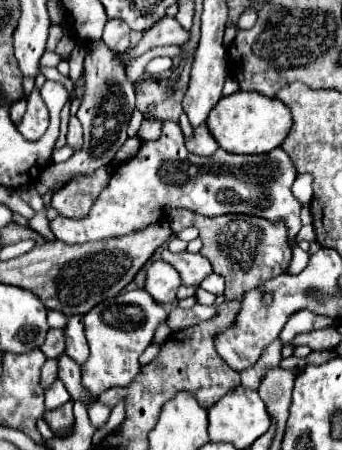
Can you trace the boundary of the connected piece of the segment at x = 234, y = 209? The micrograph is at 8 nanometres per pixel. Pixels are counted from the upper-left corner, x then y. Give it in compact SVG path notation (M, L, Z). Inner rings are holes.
M163 120L161 138L143 142L133 158L115 168L107 188L93 202L89 216L83 220L57 216L51 222L51 232L65 244L117 238L161 222L173 208L185 208L201 216L251 214L267 220L283 218L289 228L289 244L293 244L293 238L301 228L301 202L291 190L295 178L297 168L293 168L293 162L283 148L257 156L229 154L219 148L211 158L193 156L185 148L179 122Z

